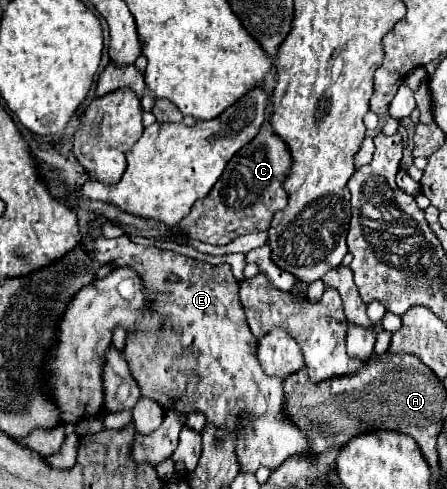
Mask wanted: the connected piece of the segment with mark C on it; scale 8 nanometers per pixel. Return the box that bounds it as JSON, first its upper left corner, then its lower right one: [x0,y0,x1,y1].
[178,120,292,246]

